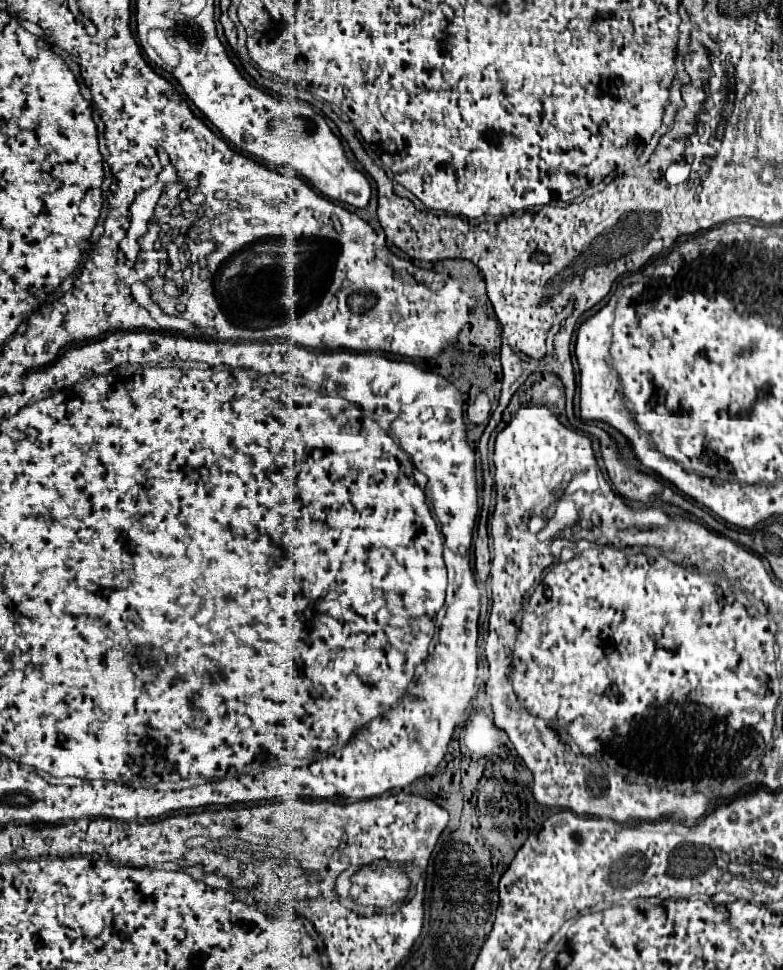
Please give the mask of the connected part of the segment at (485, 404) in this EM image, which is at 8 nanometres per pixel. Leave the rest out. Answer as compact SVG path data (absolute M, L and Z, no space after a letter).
M478 395L474 405L468 405L466 409L466 415L472 423L482 423L490 413L490 401L488 401L488 395Z

